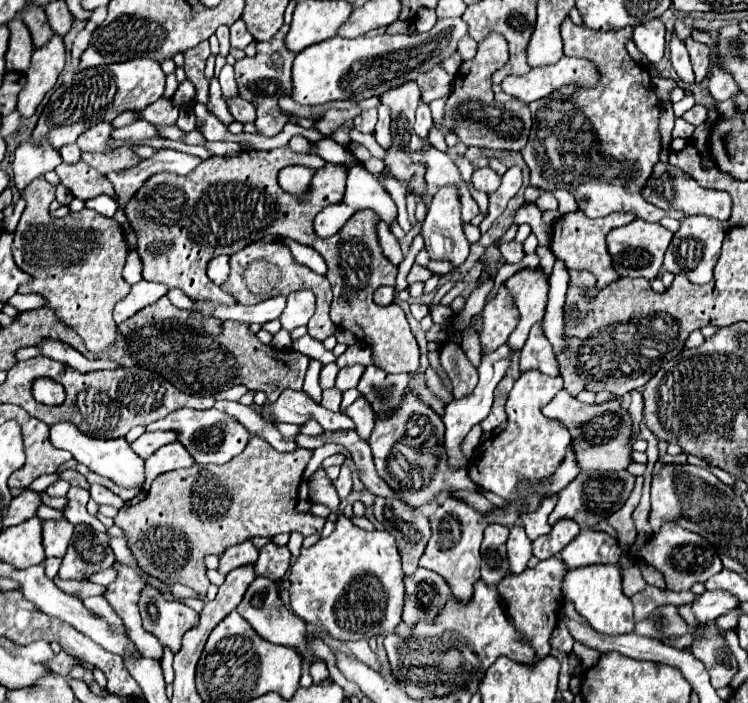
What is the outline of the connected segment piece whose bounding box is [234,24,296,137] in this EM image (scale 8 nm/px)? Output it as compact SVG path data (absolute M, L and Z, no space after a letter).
M284 24L280 31L276 33L276 37L272 37L272 41L257 42L258 53L256 53L256 57L244 57L244 59L236 61L236 65L234 65L240 97L250 101L258 111L256 131L260 135L268 135L268 137L272 137L272 135L282 131L282 127L286 123L286 115L280 111L278 99L282 95L290 95L292 93L290 69L292 69L292 61L294 61L296 53L290 51L286 47L286 43L284 43L289 29L290 25Z

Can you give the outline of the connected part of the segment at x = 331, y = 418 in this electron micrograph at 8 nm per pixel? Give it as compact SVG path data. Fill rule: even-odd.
M284 389L284 393L280 393L280 397L272 405L268 405L268 415L274 423L306 423L314 419L326 431L354 429L353 424L345 424L346 418L338 418L342 417L341 412L328 411L304 391L294 389Z

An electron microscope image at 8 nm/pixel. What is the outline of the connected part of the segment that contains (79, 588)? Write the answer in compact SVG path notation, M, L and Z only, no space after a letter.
M56 576L53 581L58 588L80 600L89 596L103 595L106 590L106 587L94 584L88 580L62 580Z

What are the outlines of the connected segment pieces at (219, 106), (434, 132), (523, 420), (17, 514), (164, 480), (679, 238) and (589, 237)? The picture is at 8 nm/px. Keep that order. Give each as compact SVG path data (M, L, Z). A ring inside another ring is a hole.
M216 77L210 81L210 93L208 93L206 109L208 109L212 115L216 115L220 121L232 121L232 115L230 115L228 109L226 109L226 103L224 103L222 93L220 93L220 83L218 83Z
M432 127L432 129L430 129L430 135L428 135L428 141L430 141L430 145L436 147L438 151L444 151L444 153L446 153L446 151L448 151L448 145L446 145L444 137L446 137L446 135L444 135L438 127Z
M530 369L520 375L520 379L514 383L512 393L508 395L506 429L500 431L492 441L484 441L470 459L468 471L478 487L496 493L502 499L514 499L514 485L518 477L540 479L556 471L556 465L560 465L564 459L566 445L570 443L570 433L562 421L544 417L542 407L563 389L563 384L561 377L544 375L538 369Z
M24 489L18 497L12 499L8 515L4 517L4 527L10 527L10 525L22 523L22 521L34 517L38 513L40 505L42 505L40 493L36 493L32 489Z
M252 437L246 449L224 465L194 465L188 469L168 471L152 481L146 499L134 507L122 507L116 515L116 525L128 533L128 547L138 559L140 567L162 579L168 585L182 583L192 587L204 601L208 591L208 577L204 567L206 555L220 555L226 547L238 545L248 537L274 537L278 533L300 531L304 537L320 533L326 519L312 513L296 511L296 495L302 481L302 473L312 457L310 449L294 449L290 453L276 451L262 437Z
M696 215L696 217L684 217L680 229L674 233L668 249L666 249L666 257L664 257L664 269L670 273L680 273L684 277L688 277L688 281L692 283L708 283L712 279L712 269L720 257L720 247L722 241L728 233L730 225L728 221L712 221L710 217L704 215Z
M580 209L566 213L566 215L558 217L552 225L550 249L558 259L562 259L568 265L568 269L576 269L576 271L586 269L586 271L594 273L598 277L598 283L604 287L604 285L618 279L618 275L612 267L612 259L608 255L604 239L606 239L610 229L626 225L632 219L634 219L634 215L630 215L630 213L612 213L612 215L606 215L606 217L600 217L600 219L590 219L584 213L580 213Z

